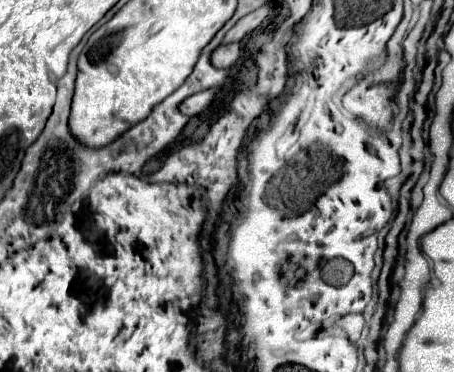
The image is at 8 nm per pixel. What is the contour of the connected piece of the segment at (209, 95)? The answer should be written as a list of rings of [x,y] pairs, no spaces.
[[[209,88],[209,90],[203,90],[203,92],[199,92],[199,94],[193,94],[193,96],[189,96],[189,98],[179,106],[179,110],[181,110],[183,114],[187,114],[187,116],[195,116],[195,114],[203,112],[203,110],[215,100],[215,96],[219,94],[219,90],[221,90],[221,88]]]

